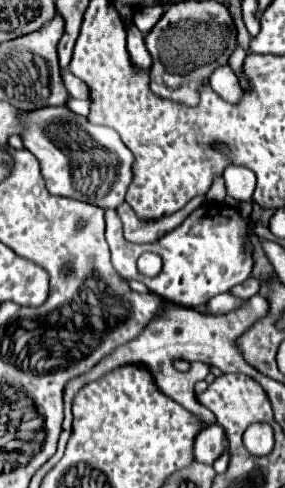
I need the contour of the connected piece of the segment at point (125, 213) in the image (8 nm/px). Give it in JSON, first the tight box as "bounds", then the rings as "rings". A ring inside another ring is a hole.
{"bounds":[116,196,204,244],"rings":[[[196,196],[182,210],[178,210],[170,216],[164,216],[164,218],[156,218],[156,220],[142,220],[140,216],[136,216],[136,212],[126,202],[122,202],[116,208],[116,212],[120,214],[120,220],[124,226],[124,238],[128,242],[144,244],[144,242],[156,242],[160,236],[164,236],[170,230],[174,230],[176,226],[180,226],[180,222],[188,214],[192,214],[192,210],[196,210],[200,204],[204,204],[204,198]]]}

